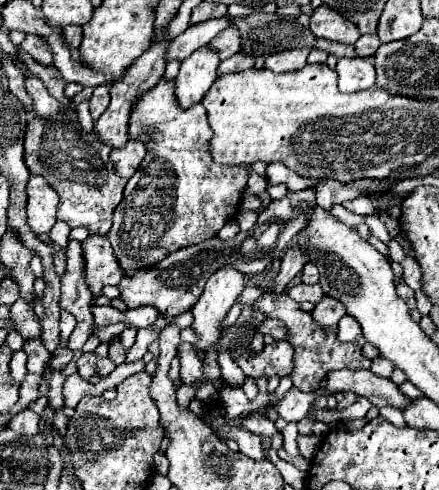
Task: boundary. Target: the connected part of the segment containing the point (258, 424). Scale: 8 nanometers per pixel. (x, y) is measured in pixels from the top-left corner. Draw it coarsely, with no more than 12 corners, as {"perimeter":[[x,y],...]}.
{"perimeter":[[260,414],[248,416],[244,428],[258,436],[282,436],[272,420]]}

